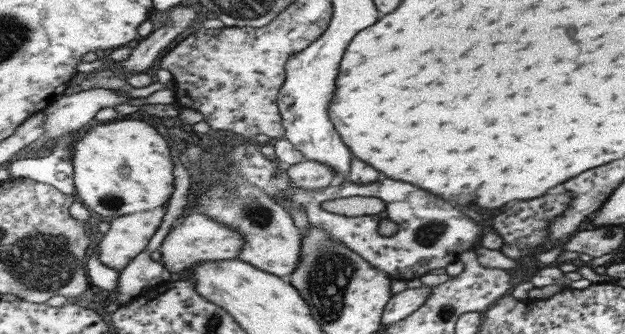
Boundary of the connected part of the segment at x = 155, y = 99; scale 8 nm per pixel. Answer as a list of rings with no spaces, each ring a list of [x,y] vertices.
[[[94,88],[93,90],[84,90],[71,96],[64,95],[57,102],[53,103],[45,110],[47,120],[45,120],[45,134],[41,136],[41,141],[57,140],[57,138],[75,130],[81,130],[99,114],[103,108],[115,107],[117,104],[131,104],[132,106],[141,106],[143,104],[171,104],[175,101],[175,94],[172,90],[161,89],[154,91],[145,98],[125,98],[119,95],[119,92],[110,88]]]

